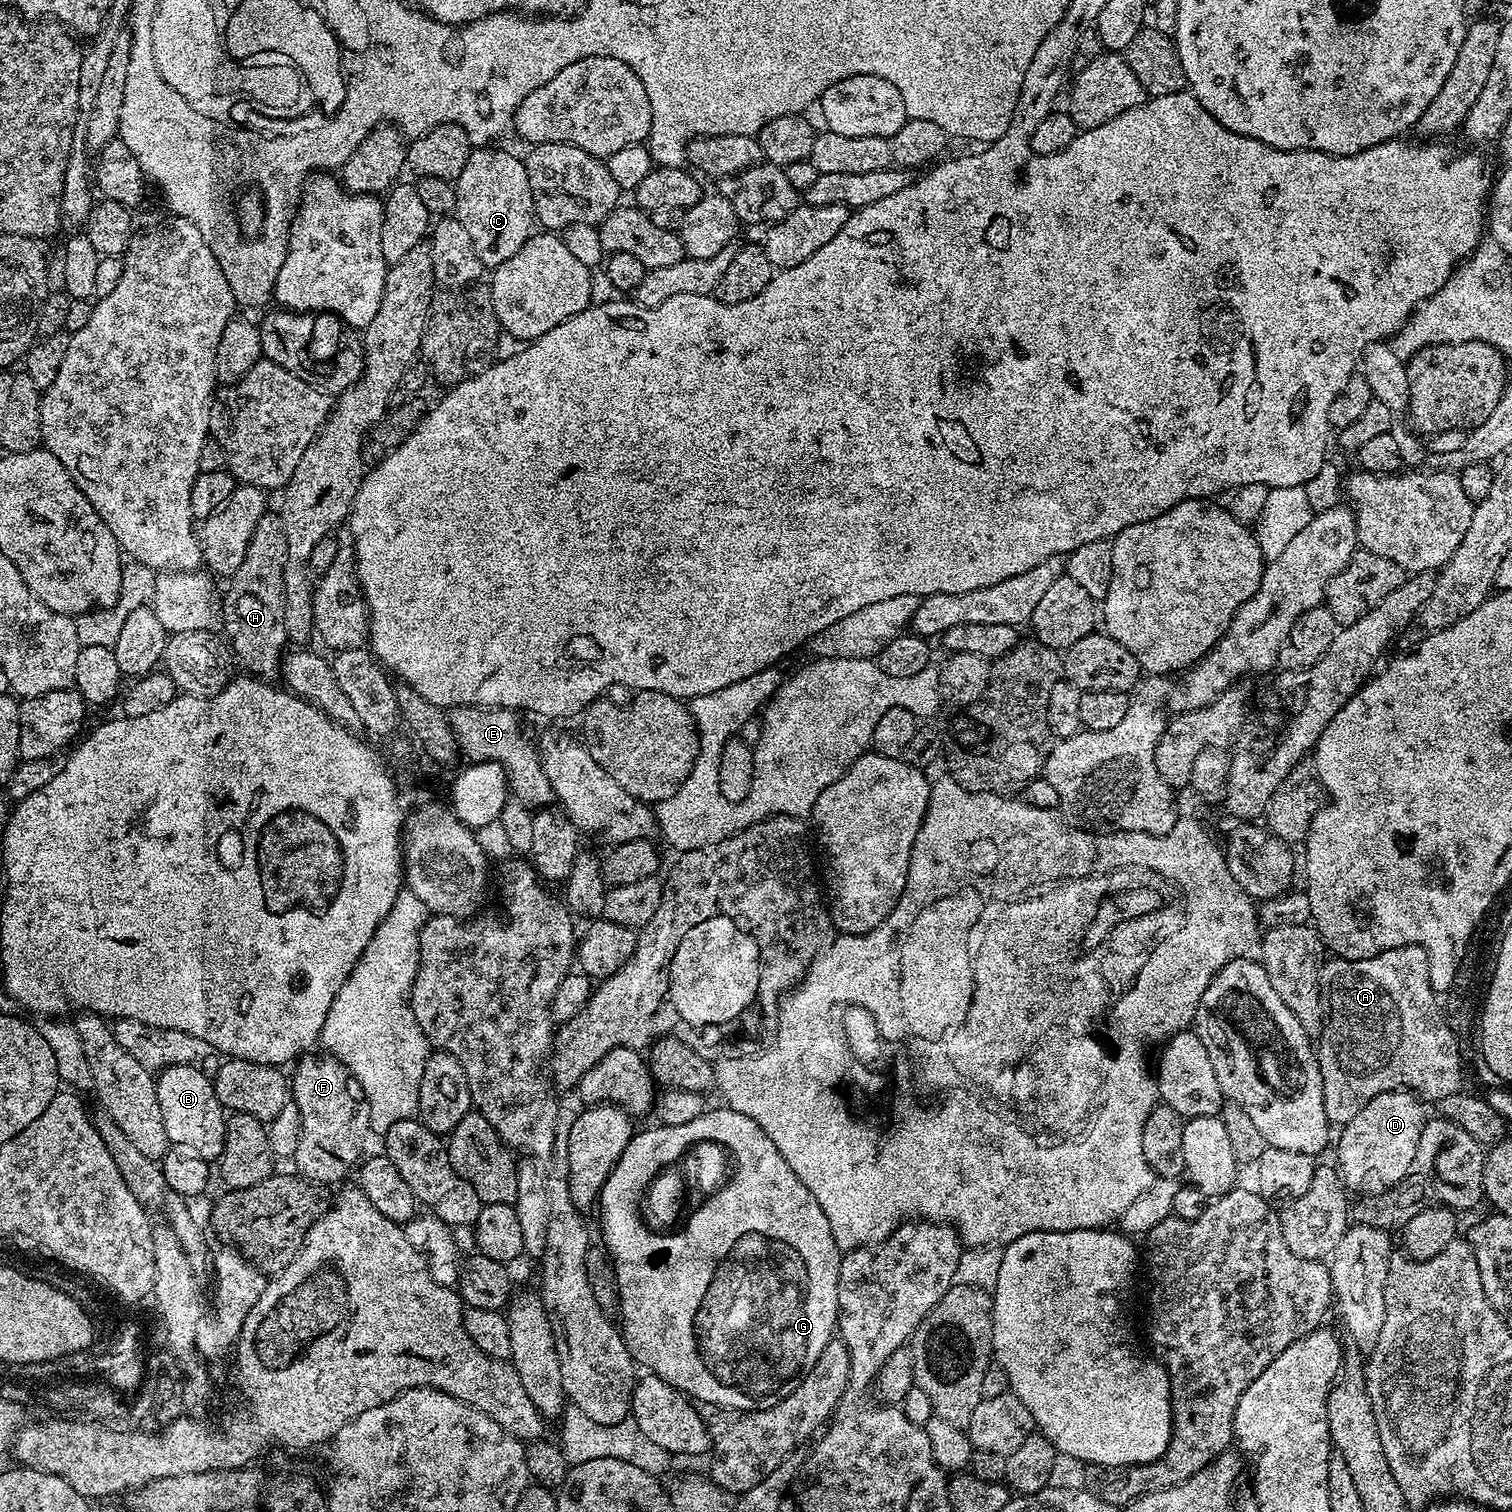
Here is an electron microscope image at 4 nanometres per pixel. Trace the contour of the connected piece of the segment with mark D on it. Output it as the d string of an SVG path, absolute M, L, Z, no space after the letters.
M1407 1090L1378 1094L1370 1098L1350 1122L1342 1125L1340 1137L1334 1140L1337 1160L1334 1167L1349 1193L1386 1192L1409 1179L1418 1154L1418 1138L1422 1138L1426 1123L1420 1104L1423 1104L1421 1097Z

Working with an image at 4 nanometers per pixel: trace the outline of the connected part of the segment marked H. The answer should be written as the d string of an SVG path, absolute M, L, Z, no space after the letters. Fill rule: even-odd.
M266 514L254 526L254 534L246 546L246 558L242 566L227 577L228 589L223 589L221 614L224 616L224 631L231 651L240 659L245 673L262 680L275 681L282 672L282 657L289 643L284 629L284 591L282 570L286 558L286 534L282 534L279 515Z

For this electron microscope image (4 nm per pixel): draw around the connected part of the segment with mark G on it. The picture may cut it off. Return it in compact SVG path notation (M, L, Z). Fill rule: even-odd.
M719 1106L719 1107L720 1107L720 1108L716 1108L716 1109L714 1109L714 1110L713 1110L713 1112L712 1112L712 1109L711 1109L711 1110L706 1110L706 1111L705 1111L705 1112L703 1112L703 1113L702 1113L702 1114L701 1114L701 1115L700 1115L700 1116L699 1116L699 1117L698 1117L698 1118L694 1118L694 1122L686 1122L686 1123L684 1123L684 1124L683 1124L683 1125L682 1125L682 1126L666 1126L666 1125L665 1125L665 1124L660 1124L660 1125L659 1125L659 1126L655 1126L655 1127L656 1127L656 1128L648 1128L648 1129L646 1129L646 1130L645 1130L645 1132L640 1132L640 1131L637 1131L637 1132L636 1132L636 1133L635 1133L635 1135L633 1135L633 1137L632 1137L632 1141L630 1141L630 1142L629 1142L629 1143L628 1143L628 1145L627 1145L627 1146L626 1146L626 1150L625 1150L625 1151L624 1151L624 1153L623 1153L623 1154L622 1154L622 1158L621 1158L621 1159L620 1159L620 1160L619 1160L619 1162L617 1162L617 1163L616 1163L616 1165L615 1165L615 1166L614 1166L614 1170L613 1170L613 1171L612 1171L612 1173L611 1173L611 1174L610 1174L610 1178L609 1178L609 1179L608 1179L608 1181L606 1181L606 1183L605 1183L605 1184L604 1184L604 1189L602 1189L602 1190L601 1190L601 1191L600 1191L600 1199L599 1199L599 1201L598 1201L598 1213L599 1213L599 1212L600 1212L600 1228L601 1228L601 1230L602 1230L602 1231L604 1231L604 1240L602 1240L602 1244L603 1244L603 1247L605 1247L605 1248L607 1248L607 1250L608 1250L608 1255L609 1255L609 1256L611 1256L611 1257L612 1257L612 1263L613 1263L613 1264L615 1264L615 1265L616 1265L616 1290L617 1290L617 1293L618 1293L618 1300L619 1300L619 1304L618 1304L618 1327L619 1327L619 1329L620 1329L620 1331L621 1331L621 1333L622 1333L622 1335L623 1335L623 1337L624 1337L624 1345L625 1345L625 1346L626 1346L626 1347L627 1347L627 1348L628 1348L628 1353L629 1353L629 1354L631 1354L631 1356L632 1356L632 1359L633 1359L633 1360L635 1360L635 1361L636 1361L636 1363L637 1363L637 1365L639 1365L639 1367L640 1367L640 1368L641 1368L641 1369L644 1369L644 1370L647 1370L647 1371L648 1371L648 1372L649 1372L649 1373L651 1373L651 1375L654 1375L654 1376L657 1376L657 1377L658 1377L658 1378L662 1378L662 1379L663 1379L663 1380L664 1380L664 1381L666 1381L666 1383L667 1383L667 1384L669 1384L669 1385L670 1385L670 1386L674 1386L674 1387L675 1387L675 1388L677 1388L677 1389L678 1389L678 1390L679 1390L679 1392L683 1392L683 1393L684 1393L684 1395L685 1395L685 1396L687 1396L687 1397L689 1397L689 1398L691 1398L691 1399L692 1399L692 1400L693 1400L693 1401L696 1401L696 1402L710 1402L710 1403L711 1403L711 1404L717 1404L717 1405L718 1405L718 1406L722 1406L722 1407L723 1407L723 1408L739 1408L739 1409L740 1409L740 1411L742 1411L742 1412L760 1412L760 1411L762 1411L762 1409L763 1409L763 1408L769 1408L769 1407L770 1407L770 1406L774 1406L774 1405L775 1405L775 1404L777 1404L777 1403L778 1403L778 1402L782 1402L782 1398L786 1398L786 1397L787 1397L787 1396L789 1396L789 1394L791 1394L791 1393L792 1393L792 1391L793 1391L793 1390L795 1390L795 1388L796 1388L796 1387L798 1387L798 1386L799 1386L799 1384L800 1384L800 1380L801 1380L801 1379L802 1379L802 1378L806 1378L806 1374L810 1374L810 1370L811 1370L811 1369L812 1369L812 1367L813 1367L813 1366L814 1366L814 1362L818 1362L818 1354L822 1354L822 1350L826 1350L826 1346L827 1346L827 1345L828 1345L828 1343L830 1343L830 1341L831 1341L831 1340L833 1340L833 1338L834 1338L834 1333L835 1333L835 1332L836 1332L836 1331L837 1331L837 1328L838 1328L838 1270L839 1270L839 1269L840 1269L840 1258L841 1258L841 1255L842 1255L842 1248L839 1248L839 1246L838 1246L838 1245L836 1245L836 1236L835 1236L835 1234L834 1234L834 1233L832 1233L832 1232L835 1232L835 1231L834 1231L834 1226L833 1226L833 1225L832 1225L832 1224L831 1224L831 1223L830 1223L830 1222L826 1222L826 1214L822 1214L822 1206L818 1206L818 1202L816 1202L816 1201L815 1201L815 1200L814 1200L814 1195L812 1195L812 1194L810 1194L810 1191L808 1191L808 1190L806 1190L806 1186L804 1186L804 1185L803 1185L803 1184L802 1184L802 1182L800 1182L800 1181L799 1181L799 1180L798 1180L798 1176L797 1176L797 1175L796 1175L796 1174L794 1174L794 1171L792 1171L792 1170L791 1170L791 1168L790 1168L790 1165L789 1165L789 1163L788 1163L788 1162L786 1162L786 1159L784 1159L784 1158L782 1158L782 1154L780 1154L780 1153L779 1153L779 1152L778 1152L778 1148L777 1148L777 1147L776 1147L776 1146L775 1146L775 1144L774 1144L774 1143L773 1143L773 1142L772 1142L772 1141L771 1141L771 1140L770 1140L770 1138L768 1138L768 1137L767 1137L767 1134L766 1134L766 1131L765 1131L765 1130L762 1130L762 1127L760 1127L760 1126L758 1126L758 1122L754 1122L754 1121L753 1121L753 1120L751 1120L751 1119L750 1119L750 1118L746 1118L746 1114L738 1114L738 1113L737 1113L737 1112L735 1112L735 1110L734 1110L734 1109L732 1109L732 1108L730 1108L730 1107L727 1107L727 1106ZM703 1144L717 1144L717 1146L718 1146L718 1147L720 1147L720 1148L729 1148L729 1150L730 1150L730 1151L732 1151L732 1160L733 1160L733 1162L734 1162L734 1163L736 1163L736 1169L734 1169L734 1170L733 1170L733 1172L732 1172L732 1181L730 1181L730 1182L729 1182L729 1184L728 1184L728 1185L726 1185L726 1186L725 1186L725 1188L724 1188L724 1189L722 1189L722 1190L721 1190L721 1192L716 1192L716 1193L714 1193L714 1194L713 1194L713 1196L712 1196L712 1197L710 1197L710 1198L709 1198L709 1200L708 1200L708 1201L706 1201L706 1202L705 1202L705 1204L704 1204L704 1205L702 1205L702 1206L701 1206L701 1208L700 1208L700 1209L698 1209L698 1210L697 1210L697 1212L692 1212L692 1213L690 1213L690 1214L689 1214L689 1216L688 1216L688 1217L686 1217L686 1218L685 1218L685 1220L684 1220L684 1216L683 1216L683 1214L682 1214L682 1213L680 1213L680 1212L676 1212L676 1213L674 1213L674 1214L673 1214L673 1216L672 1216L672 1192L673 1192L673 1194L674 1194L674 1195L676 1195L676 1196L688 1196L688 1195L690 1195L690 1194L691 1194L691 1192L692 1192L692 1187L694 1187L694 1186L695 1186L695 1184L697 1184L697 1186L698 1186L698 1187L700 1187L700 1188L701 1188L701 1190L702 1190L702 1191L704 1191L704 1192L708 1192L708 1191L710 1191L710 1190L711 1190L711 1188L712 1188L712 1164L711 1164L711 1162L710 1162L710 1161L708 1161L708 1160L707 1160L707 1158L706 1158L706 1157L704 1157L704 1156L700 1156L700 1157L698 1157L698 1158L697 1158L697 1160L696 1160L696 1168L692 1168L692 1169L688 1169L688 1168L683 1168L683 1166L682 1166L682 1165L680 1165L680 1164L676 1164L676 1163L678 1163L678 1162L679 1162L679 1160L680 1160L680 1159L682 1159L682 1158L683 1158L683 1156L684 1156L684 1151L686 1151L686 1150L687 1150L687 1148L700 1148L700 1147L702 1147L702 1146L703 1146ZM671 1164L676 1164L676 1165L674 1165L674 1166L673 1166L673 1168L672 1168L672 1172L673 1172L673 1174L674 1174L674 1175L676 1175L676 1177L674 1177L674 1178L673 1178L673 1180L671 1180L671 1178L670 1178L670 1177L668 1177L668 1176L660 1176L660 1175L662 1175L662 1174L663 1174L663 1172L664 1172L664 1171L666 1171L666 1170L667 1170L667 1168L668 1168L668 1167L670 1167L670 1166L671 1166ZM756 1344L760 1344L760 1352L761 1352L761 1354L762 1354L762 1355L764 1355L764 1356L765 1356L765 1358L766 1358L766 1359L768 1359L768 1360L780 1360L780 1368L772 1368L772 1369L770 1369L770 1370L769 1370L769 1372L768 1372L768 1373L766 1373L766 1374L765 1374L765 1376L764 1376L764 1372L763 1372L763 1370L762 1370L762 1369L760 1369L760 1368L756 1368Z

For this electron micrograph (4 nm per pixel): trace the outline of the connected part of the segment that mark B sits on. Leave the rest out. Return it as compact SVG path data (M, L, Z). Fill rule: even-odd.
M195 1064L170 1066L156 1076L156 1093L158 1094L158 1107L162 1110L162 1122L166 1125L166 1134L169 1141L174 1144L192 1147L197 1154L209 1162L219 1161L224 1145L224 1125L226 1123L226 1109L218 1102L216 1085L213 1077L203 1072L203 1067Z

